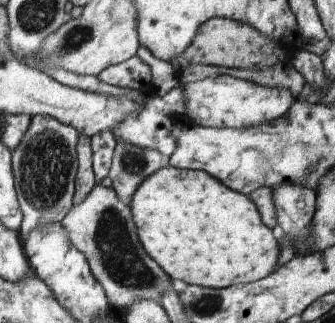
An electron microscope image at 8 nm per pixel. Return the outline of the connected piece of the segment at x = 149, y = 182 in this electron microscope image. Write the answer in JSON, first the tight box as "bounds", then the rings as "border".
{"bounds":[131,163,280,289],"border":[[[166,163],[160,170],[150,175],[140,187],[137,188],[131,202],[131,212],[133,220],[137,225],[138,238],[141,241],[142,248],[150,255],[162,268],[162,270],[174,280],[184,280],[188,285],[200,285],[211,289],[223,289],[237,284],[248,284],[263,279],[277,270],[278,257],[280,255],[280,244],[277,241],[278,231],[272,230],[265,221],[261,220],[256,202],[245,193],[236,192],[226,184],[222,184],[217,178],[210,176],[210,173],[200,169],[179,169]]]}

